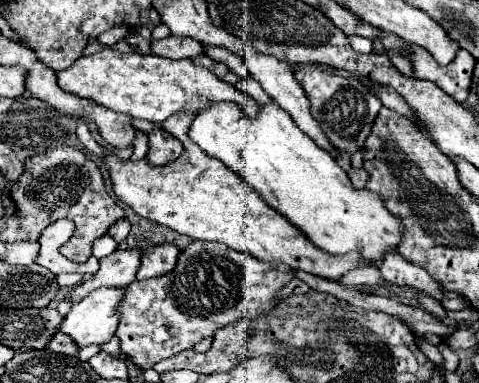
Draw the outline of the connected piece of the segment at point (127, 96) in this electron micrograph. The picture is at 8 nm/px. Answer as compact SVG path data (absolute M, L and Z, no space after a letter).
M104 47L94 55L78 57L72 67L58 71L58 83L62 91L92 99L116 113L128 113L156 123L162 123L166 117L182 109L194 109L200 113L212 101L236 101L246 117L254 117L258 111L258 105L250 95L240 93L234 85L220 81L214 73L194 65L190 59L172 61L160 59L158 55L120 53L112 47Z

